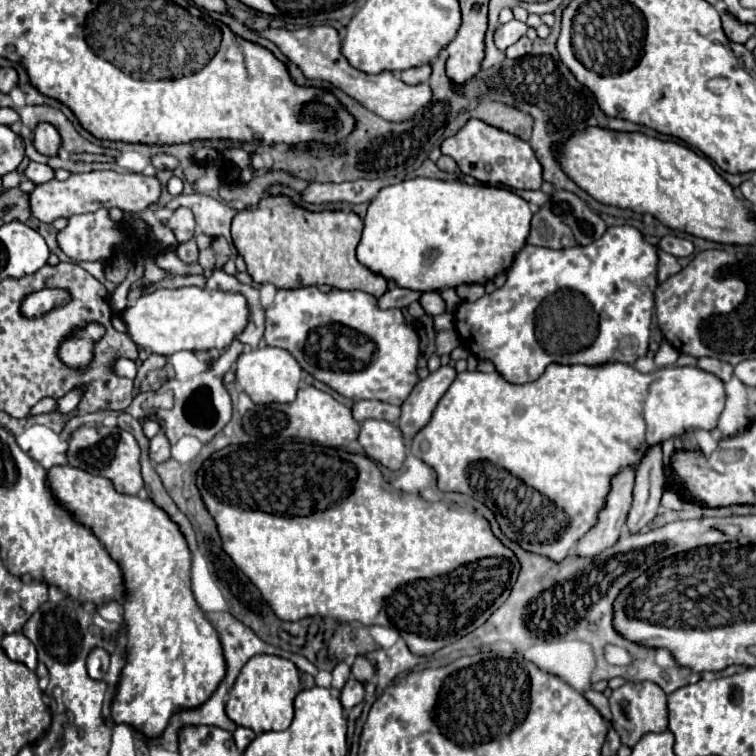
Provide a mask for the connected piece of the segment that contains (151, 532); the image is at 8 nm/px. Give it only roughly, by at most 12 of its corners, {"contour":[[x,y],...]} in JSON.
{"contour":[[106,477],[48,487],[124,573],[112,721],[158,737],[226,673],[178,525]]}

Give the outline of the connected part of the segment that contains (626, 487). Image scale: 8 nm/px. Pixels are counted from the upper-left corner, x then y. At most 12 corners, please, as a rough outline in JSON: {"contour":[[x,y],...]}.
{"contour":[[634,469],[612,479],[606,509],[576,545],[596,557],[612,547],[632,505]]}

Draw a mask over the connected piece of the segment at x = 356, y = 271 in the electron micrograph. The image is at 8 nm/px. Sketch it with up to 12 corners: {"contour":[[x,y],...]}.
{"contour":[[266,197],[232,219],[254,283],[374,297],[356,213]]}

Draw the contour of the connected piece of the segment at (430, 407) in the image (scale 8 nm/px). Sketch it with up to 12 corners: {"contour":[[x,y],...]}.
{"contour":[[456,371],[416,383],[398,421],[406,441],[428,425]]}

